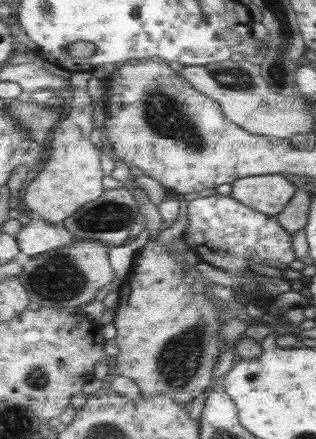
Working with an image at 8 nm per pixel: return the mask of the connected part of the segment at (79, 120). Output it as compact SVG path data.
M79 71L71 74L71 90L75 99L73 99L73 109L65 118L59 118L59 123L55 126L50 134L51 156L49 161L43 165L43 169L39 171L32 183L27 187L23 201L28 207L28 214L43 219L48 223L61 223L63 219L71 217L75 211L79 210L83 205L96 201L103 193L102 182L104 173L101 170L100 151L91 142L90 135L94 130L94 119L92 114L94 107L92 105L92 97L88 95L87 83L92 78L92 71Z

